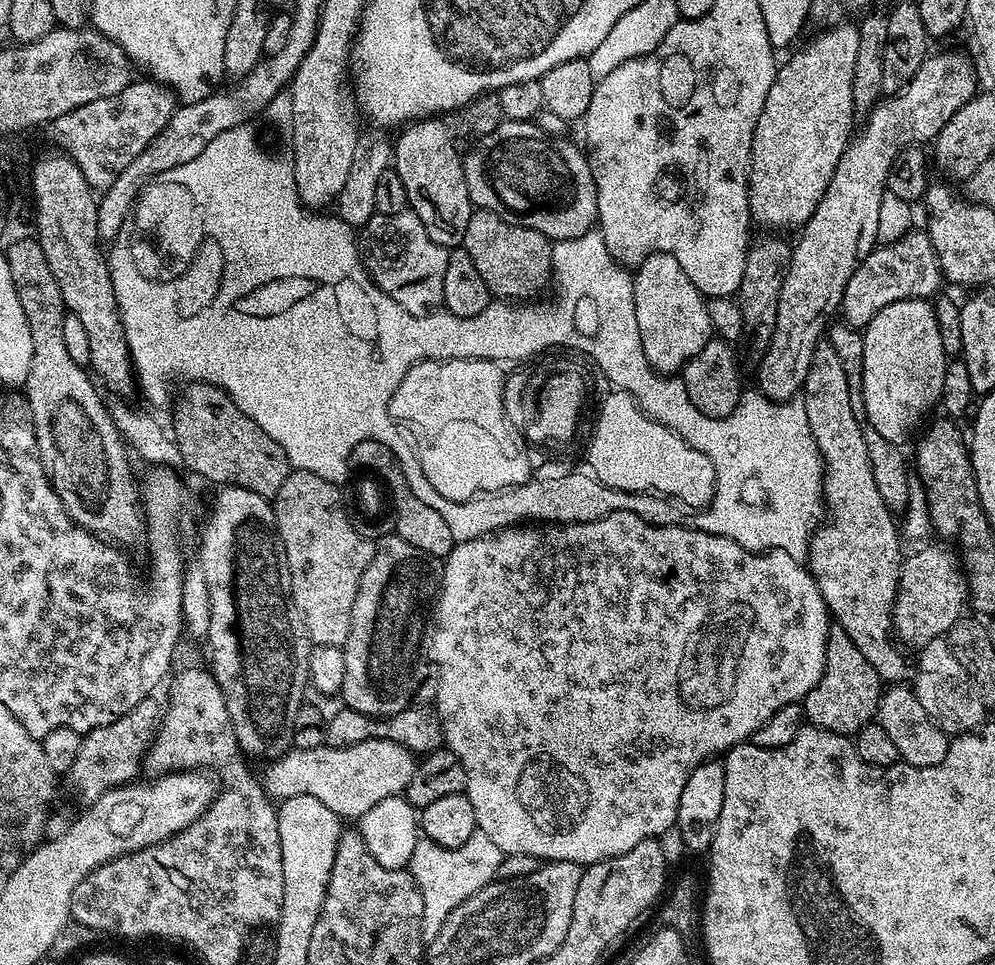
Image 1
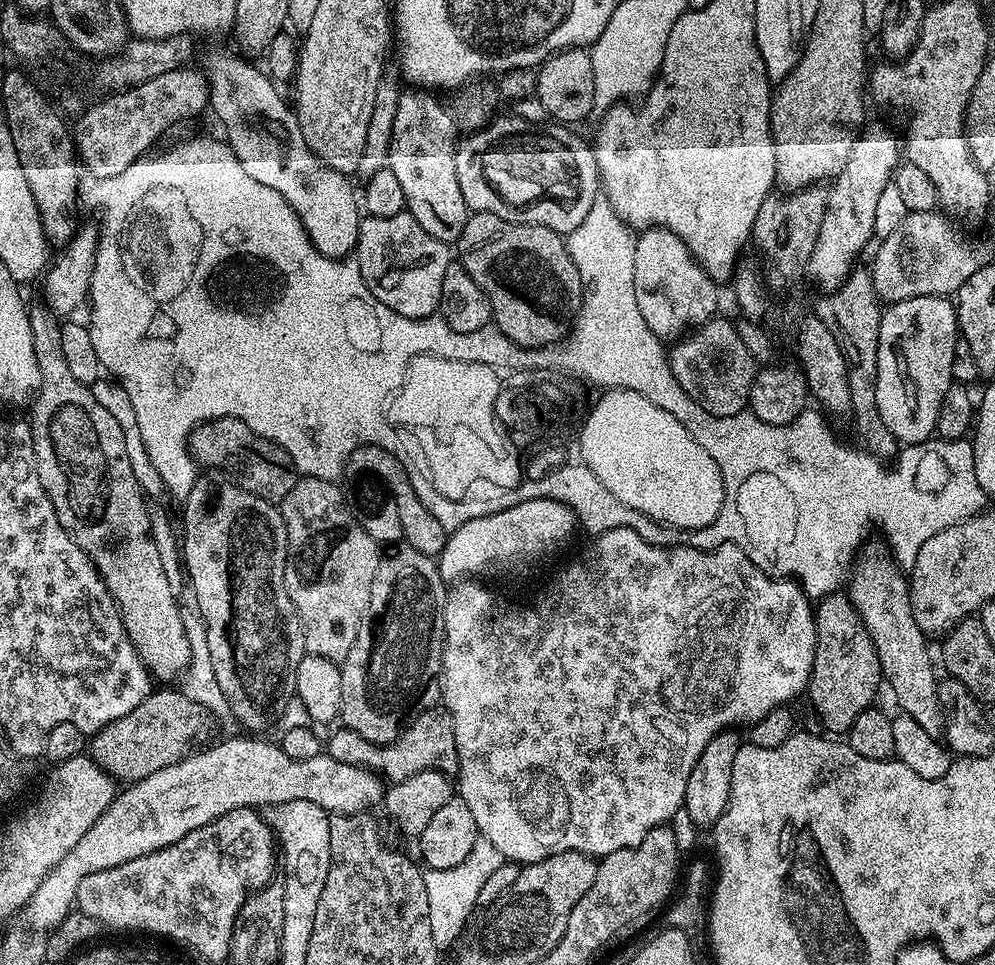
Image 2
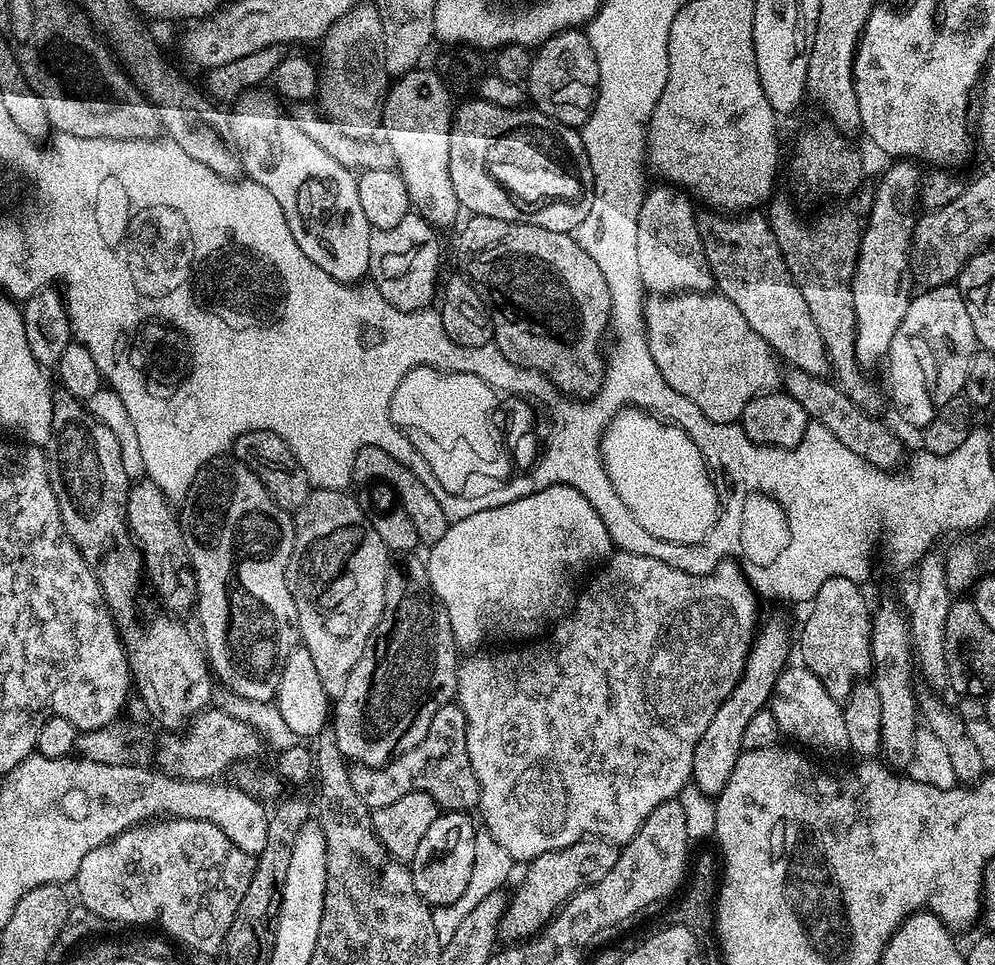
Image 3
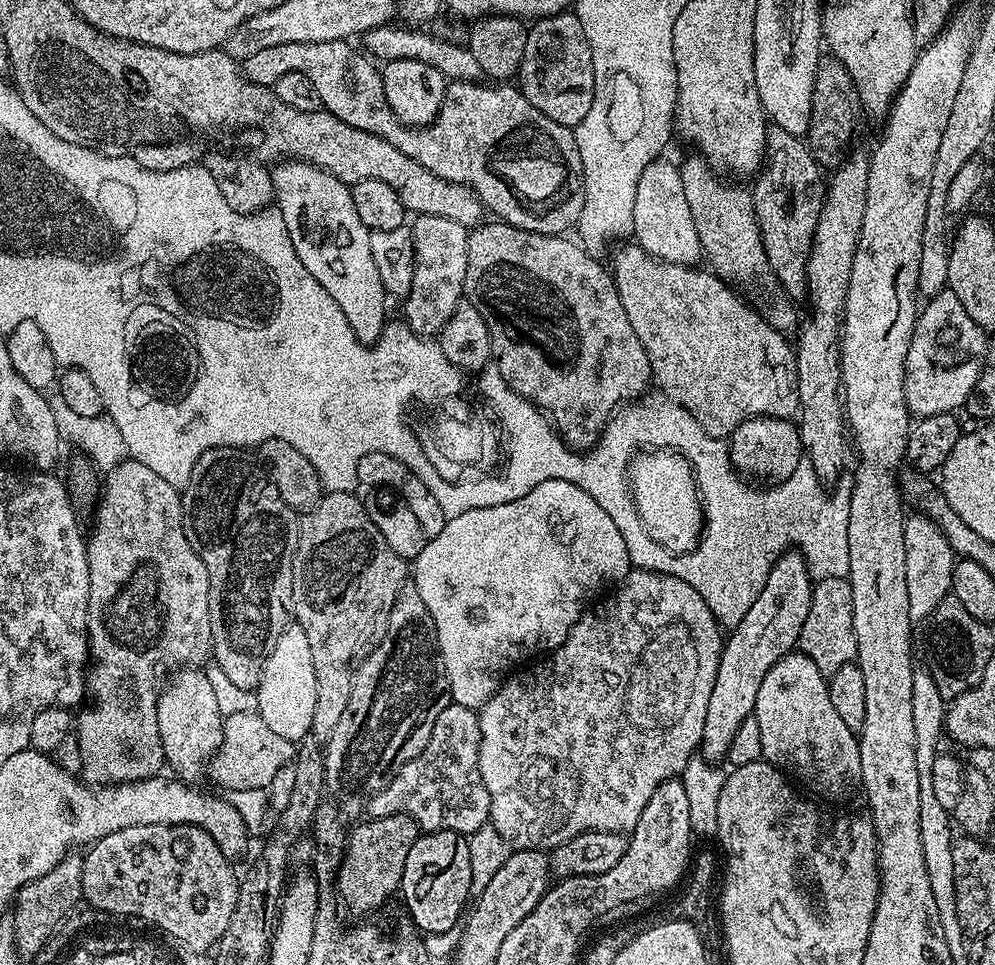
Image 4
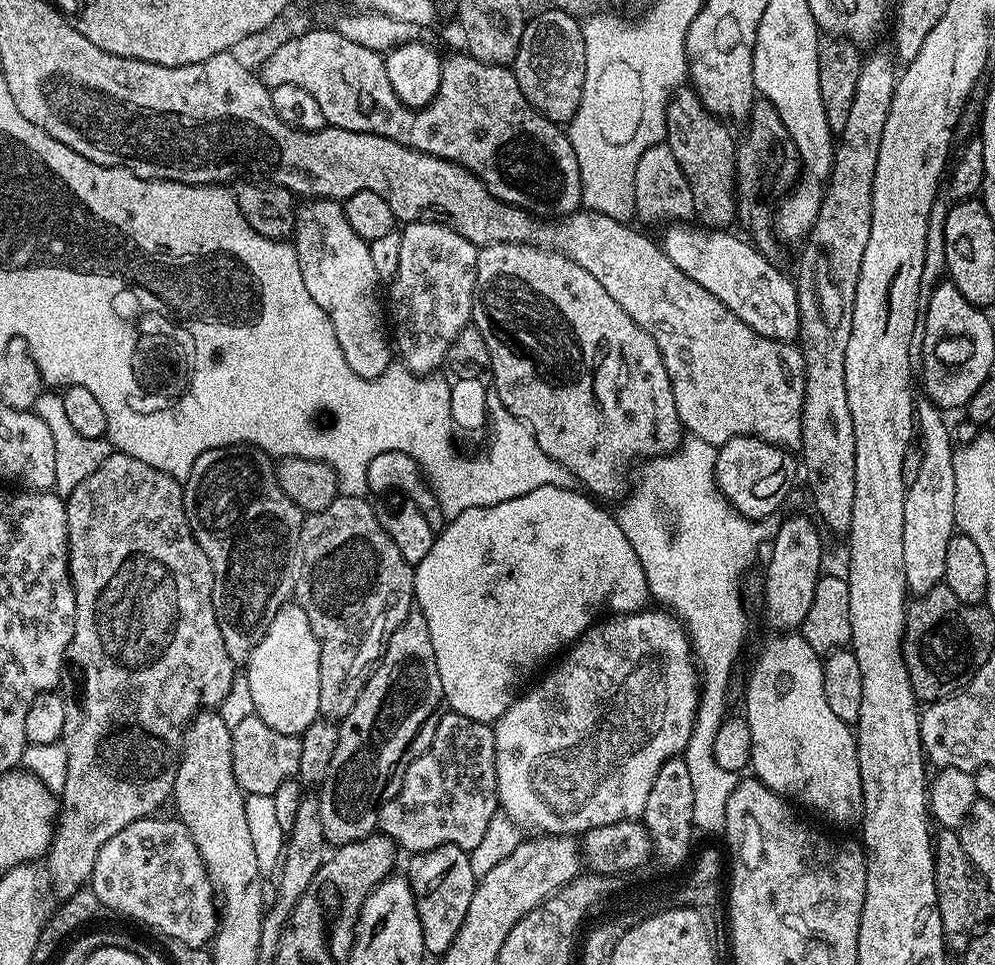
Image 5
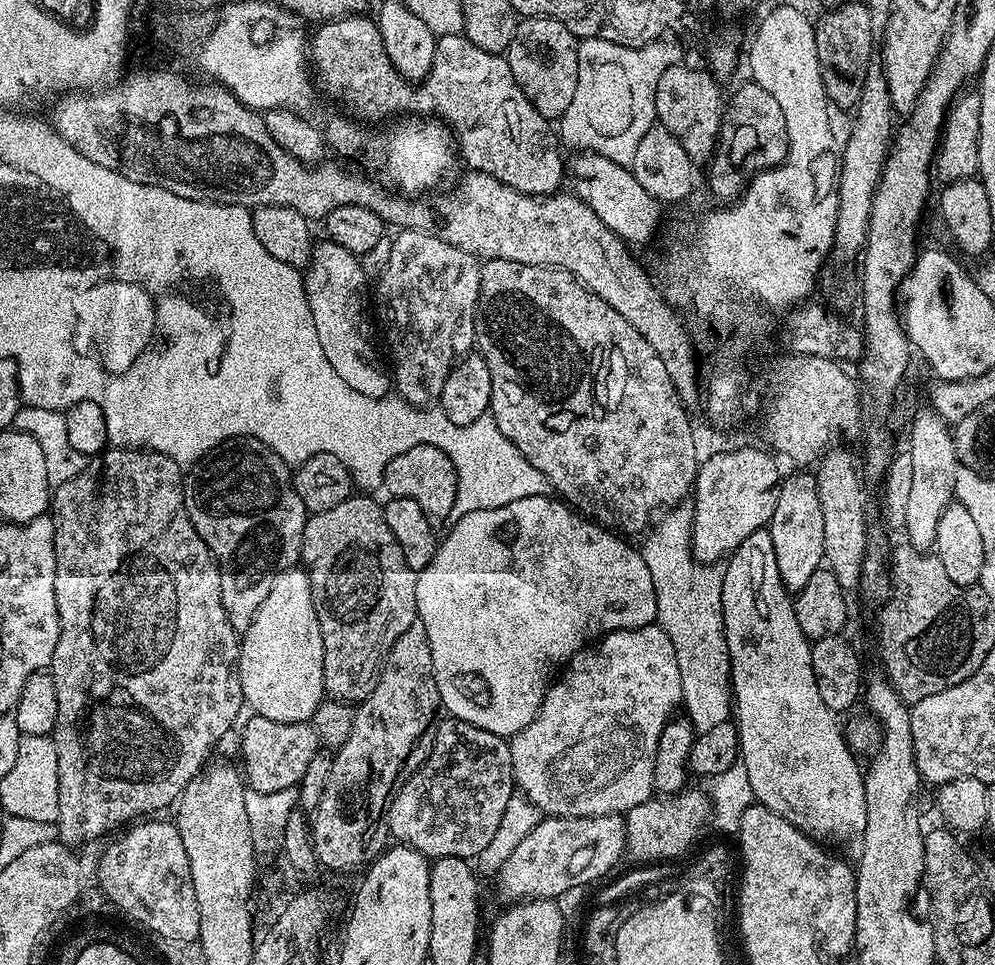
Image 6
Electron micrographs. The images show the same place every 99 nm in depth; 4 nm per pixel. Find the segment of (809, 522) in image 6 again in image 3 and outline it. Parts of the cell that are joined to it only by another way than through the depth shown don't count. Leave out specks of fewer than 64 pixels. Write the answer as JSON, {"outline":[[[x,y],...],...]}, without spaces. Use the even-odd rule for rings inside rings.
{"outline":[[[772,616],[765,624],[763,621],[757,627],[756,634],[752,637],[752,648],[748,651],[748,657],[740,675],[740,681],[734,686],[734,690],[730,690],[726,702],[722,702],[722,706],[718,706],[718,710],[714,713],[714,718],[710,718],[710,726],[706,726],[706,731],[703,732],[702,738],[698,738],[698,746],[694,746],[694,766],[692,767],[691,783],[696,784],[698,790],[702,790],[702,794],[715,798],[719,796],[720,791],[726,786],[726,782],[730,782],[730,773],[734,770],[734,762],[738,762],[741,752],[744,751],[742,733],[746,730],[750,718],[754,718],[754,714],[758,714],[758,710],[769,707],[774,686],[778,682],[780,673],[784,671],[789,663],[788,651],[791,648],[793,651],[794,636],[793,633],[792,636],[788,633],[788,624],[782,617]]]}

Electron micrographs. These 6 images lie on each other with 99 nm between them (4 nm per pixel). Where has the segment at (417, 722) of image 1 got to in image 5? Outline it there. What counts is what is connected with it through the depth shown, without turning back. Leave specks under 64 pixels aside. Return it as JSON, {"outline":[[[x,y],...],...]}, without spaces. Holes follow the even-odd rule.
{"outline":[[[445,711],[436,721],[431,746],[408,764],[398,794],[387,797],[379,805],[379,831],[408,854],[447,844],[465,850],[478,846],[500,802],[496,793],[496,747],[492,730],[492,724]]]}

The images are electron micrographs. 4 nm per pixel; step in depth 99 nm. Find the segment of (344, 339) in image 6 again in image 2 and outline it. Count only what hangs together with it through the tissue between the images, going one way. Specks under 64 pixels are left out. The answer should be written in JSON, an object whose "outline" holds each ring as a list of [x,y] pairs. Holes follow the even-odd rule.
{"outline":[[[220,56],[212,64],[212,69],[207,69],[206,75],[208,77],[208,87],[210,89],[210,108],[211,111],[216,111],[218,119],[224,123],[223,135],[226,137],[226,142],[232,147],[233,154],[236,155],[242,163],[244,163],[244,169],[246,174],[250,174],[250,178],[255,178],[256,181],[262,182],[262,186],[270,186],[270,190],[278,190],[278,194],[282,194],[282,198],[286,198],[286,202],[290,202],[290,206],[294,210],[294,214],[298,214],[298,218],[302,222],[304,232],[310,238],[310,242],[318,249],[323,256],[328,256],[332,260],[338,260],[341,258],[348,258],[355,253],[356,243],[358,242],[358,230],[360,229],[360,221],[362,219],[362,208],[358,203],[358,192],[352,189],[352,180],[347,176],[343,176],[338,170],[334,170],[330,166],[326,166],[319,158],[312,153],[310,148],[306,146],[306,138],[302,138],[302,130],[298,126],[298,118],[294,111],[293,105],[288,104],[280,97],[281,89],[278,87],[275,80],[268,75],[267,71],[263,67],[257,66],[257,68],[251,68],[249,61],[244,58],[235,60],[232,56]]]}

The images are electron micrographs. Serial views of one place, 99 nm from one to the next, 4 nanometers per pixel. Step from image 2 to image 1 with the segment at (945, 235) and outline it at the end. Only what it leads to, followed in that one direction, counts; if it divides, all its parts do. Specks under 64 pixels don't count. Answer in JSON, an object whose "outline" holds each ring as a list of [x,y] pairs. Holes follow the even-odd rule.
{"outline":[[[913,230],[901,240],[879,245],[863,260],[843,291],[840,314],[845,323],[862,330],[879,310],[902,300],[933,297],[931,295],[939,293],[938,288],[943,282],[943,272],[927,233]]]}

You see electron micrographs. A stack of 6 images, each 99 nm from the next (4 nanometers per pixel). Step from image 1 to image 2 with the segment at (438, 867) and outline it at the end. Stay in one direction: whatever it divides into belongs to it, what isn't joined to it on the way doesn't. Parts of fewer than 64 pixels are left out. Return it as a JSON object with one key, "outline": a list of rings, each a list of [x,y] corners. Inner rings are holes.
{"outline":[[[477,838],[474,842],[474,850],[466,854],[466,862],[458,862],[458,866],[452,866],[450,870],[428,868],[424,872],[426,898],[430,898],[430,931],[434,934],[436,948],[451,949],[465,933],[464,926],[471,918],[472,911],[477,911],[478,894],[482,894],[482,885],[502,863],[505,863],[504,856],[495,848],[494,842]]]}

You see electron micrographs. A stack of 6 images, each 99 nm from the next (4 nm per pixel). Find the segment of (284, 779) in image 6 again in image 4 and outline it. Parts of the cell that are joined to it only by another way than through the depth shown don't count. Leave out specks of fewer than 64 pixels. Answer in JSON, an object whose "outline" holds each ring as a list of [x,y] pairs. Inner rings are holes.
{"outline":[[[228,712],[224,717],[222,730],[222,746],[212,756],[208,764],[207,775],[220,788],[229,788],[232,792],[256,792],[267,790],[273,781],[274,774],[282,766],[291,764],[294,759],[293,741],[281,738],[277,732],[270,730],[266,722],[262,722],[260,713]]]}

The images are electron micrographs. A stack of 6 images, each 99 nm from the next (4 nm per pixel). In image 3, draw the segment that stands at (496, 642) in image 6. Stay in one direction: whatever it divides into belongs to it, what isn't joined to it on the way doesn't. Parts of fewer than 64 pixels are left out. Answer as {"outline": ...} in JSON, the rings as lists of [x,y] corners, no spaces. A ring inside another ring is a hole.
{"outline":[[[551,484],[549,488],[543,488],[534,494],[526,494],[526,498],[518,498],[514,502],[506,502],[505,504],[493,503],[491,508],[478,510],[461,520],[452,520],[446,534],[442,534],[442,538],[438,538],[438,542],[427,549],[428,587],[431,588],[433,596],[440,601],[440,605],[446,610],[446,618],[450,622],[450,630],[452,637],[456,640],[457,649],[476,650],[487,645],[484,644],[487,640],[528,642],[547,633],[550,626],[555,625],[556,621],[571,609],[574,603],[574,593],[581,581],[585,579],[584,571],[592,567],[595,569],[597,565],[607,560],[613,548],[610,534],[606,530],[602,518],[598,518],[598,510],[594,510],[594,506],[590,506],[590,502],[586,502],[586,498],[582,498],[582,494],[578,494],[578,490],[565,484]]]}

